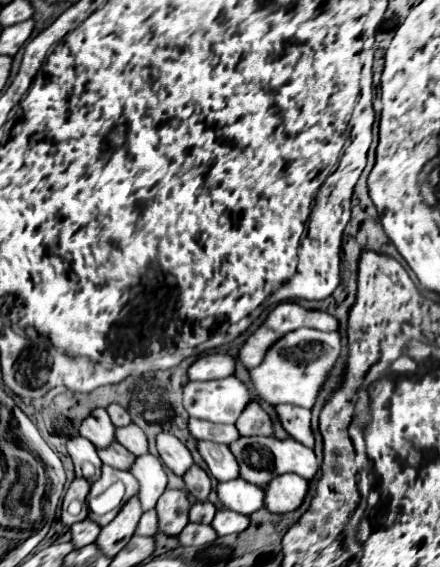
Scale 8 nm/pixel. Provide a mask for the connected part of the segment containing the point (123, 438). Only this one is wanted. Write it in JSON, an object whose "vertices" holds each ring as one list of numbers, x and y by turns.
{"vertices":[[128,425,128,427,118,427,116,429,116,439,122,443,128,451,134,455,144,455,148,453,148,437,138,425]]}

